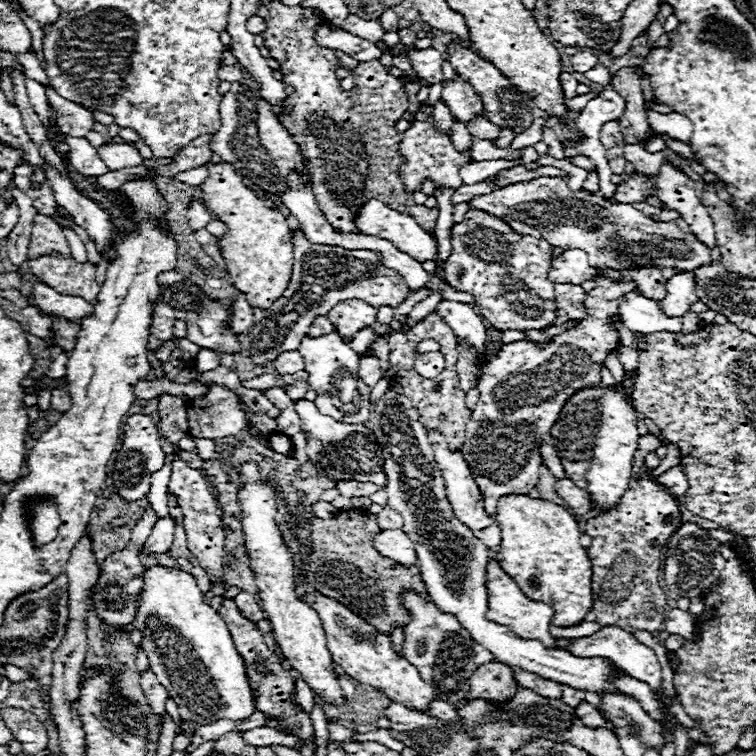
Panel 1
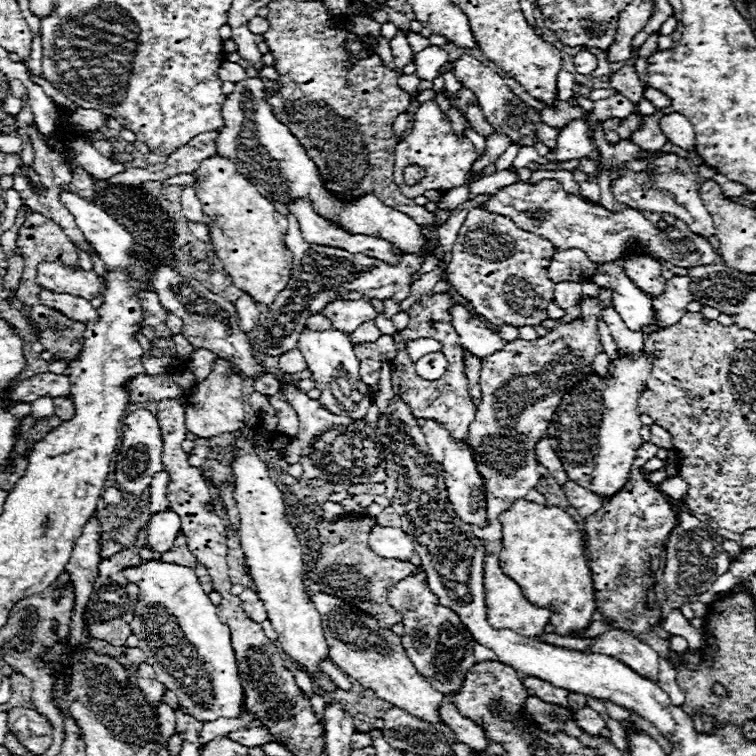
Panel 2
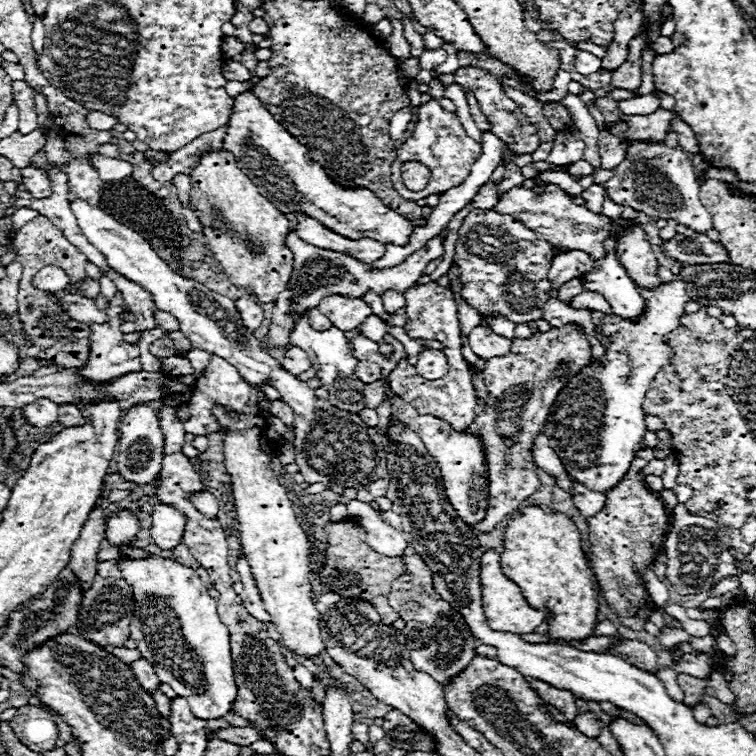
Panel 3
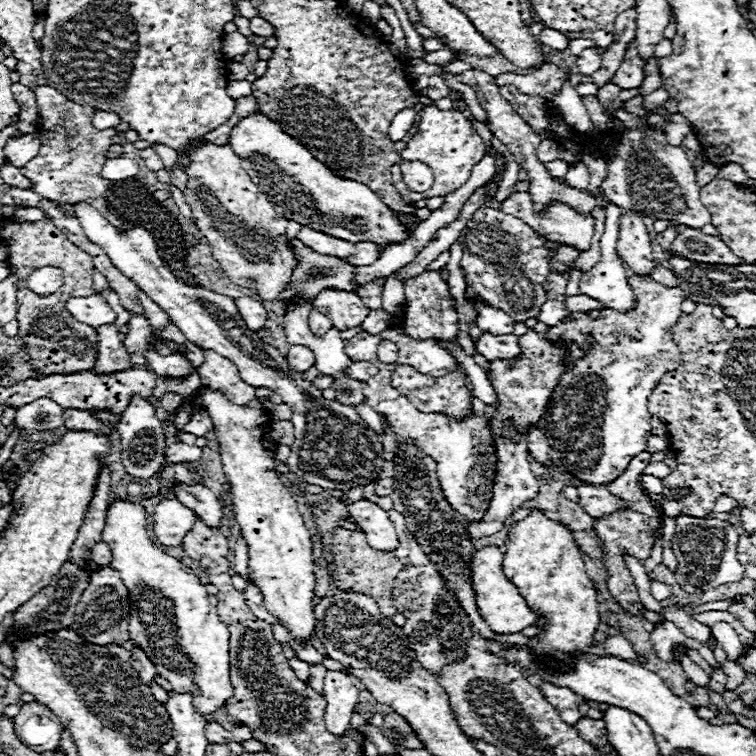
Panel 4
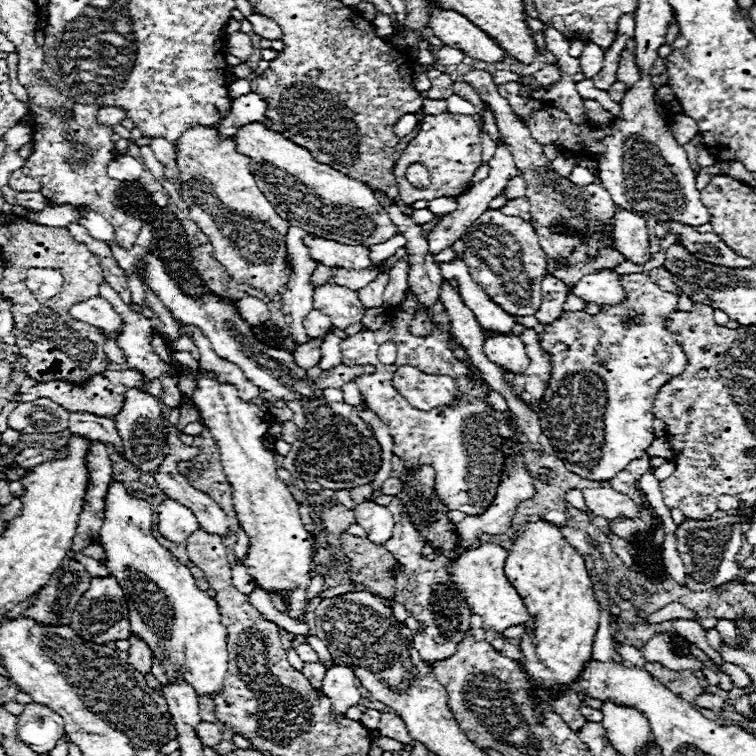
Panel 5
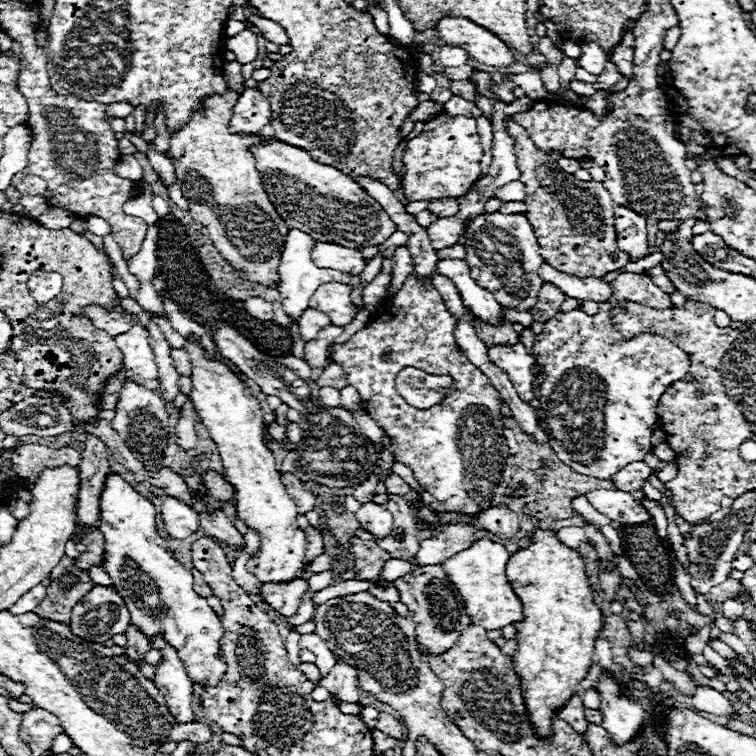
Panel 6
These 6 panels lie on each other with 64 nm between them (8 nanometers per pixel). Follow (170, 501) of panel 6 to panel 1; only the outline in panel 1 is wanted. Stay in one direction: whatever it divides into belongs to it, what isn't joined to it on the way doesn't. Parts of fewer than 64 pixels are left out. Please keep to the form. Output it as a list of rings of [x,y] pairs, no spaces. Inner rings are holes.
[[[168,516],[168,518],[160,518],[156,522],[156,526],[152,528],[152,534],[148,536],[142,552],[148,552],[148,554],[164,554],[168,552],[168,548],[172,546],[174,542],[174,520]]]

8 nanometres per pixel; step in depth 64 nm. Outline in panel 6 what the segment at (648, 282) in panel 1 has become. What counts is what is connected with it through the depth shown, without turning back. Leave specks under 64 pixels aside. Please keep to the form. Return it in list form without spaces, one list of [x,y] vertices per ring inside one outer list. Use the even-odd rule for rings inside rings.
[[[616,206],[614,216],[620,250],[628,252],[634,262],[646,258],[650,254],[646,240],[646,218],[624,206]]]

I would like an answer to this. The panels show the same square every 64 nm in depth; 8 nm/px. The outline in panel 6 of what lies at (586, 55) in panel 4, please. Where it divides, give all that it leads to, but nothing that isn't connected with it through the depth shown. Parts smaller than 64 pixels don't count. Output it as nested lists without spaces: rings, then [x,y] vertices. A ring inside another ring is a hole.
[[[584,44],[582,46],[582,56],[578,58],[580,68],[598,76],[604,72],[604,62],[606,62],[606,50],[604,48],[600,48],[598,44]]]

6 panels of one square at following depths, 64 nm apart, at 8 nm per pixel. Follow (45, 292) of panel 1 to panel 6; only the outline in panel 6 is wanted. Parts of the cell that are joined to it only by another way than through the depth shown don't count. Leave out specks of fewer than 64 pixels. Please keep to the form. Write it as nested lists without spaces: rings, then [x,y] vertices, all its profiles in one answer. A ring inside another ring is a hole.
[[[90,304],[88,308],[84,308],[82,314],[88,316],[88,320],[92,320],[92,324],[96,324],[96,328],[108,332],[112,338],[126,332],[134,324],[134,320],[126,320],[122,314],[108,312],[106,308],[100,308],[96,304]]]

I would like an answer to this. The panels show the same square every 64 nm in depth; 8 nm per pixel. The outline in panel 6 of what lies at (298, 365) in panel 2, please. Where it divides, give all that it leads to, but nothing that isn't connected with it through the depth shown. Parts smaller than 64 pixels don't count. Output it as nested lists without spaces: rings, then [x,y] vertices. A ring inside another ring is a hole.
[[[328,325],[318,332],[318,336],[304,346],[304,362],[310,364],[310,368],[326,368],[328,366],[328,348],[332,342],[343,332],[343,327]]]

